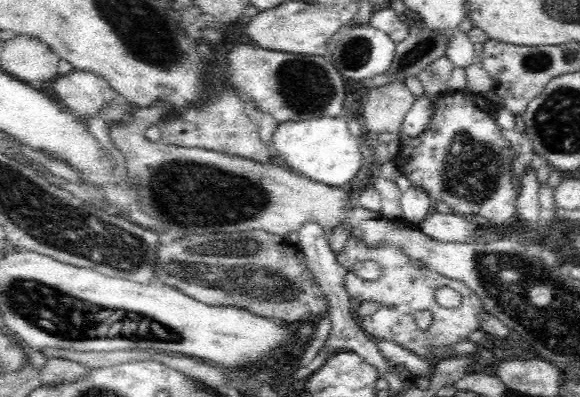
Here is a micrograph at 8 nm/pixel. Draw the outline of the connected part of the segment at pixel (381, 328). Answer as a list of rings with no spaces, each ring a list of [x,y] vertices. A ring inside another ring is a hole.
[[[350,237],[344,248],[335,255],[338,264],[348,270],[345,275],[345,287],[352,304],[360,305],[366,300],[373,300],[382,306],[370,316],[365,316],[362,321],[361,327],[372,338],[384,338],[400,343],[400,346],[426,358],[448,359],[457,356],[454,344],[468,340],[470,334],[480,328],[480,314],[484,311],[480,297],[469,289],[466,283],[433,272],[427,268],[424,261],[410,258],[410,255],[404,253],[402,247],[386,245],[386,243],[370,246],[358,237]],[[365,260],[374,260],[382,267],[383,274],[379,279],[366,281],[353,273],[352,266]],[[442,287],[450,287],[460,293],[462,302],[458,308],[444,308],[436,302],[434,293]],[[417,310],[432,312],[434,322],[427,330],[420,329],[416,325],[414,313]]]

